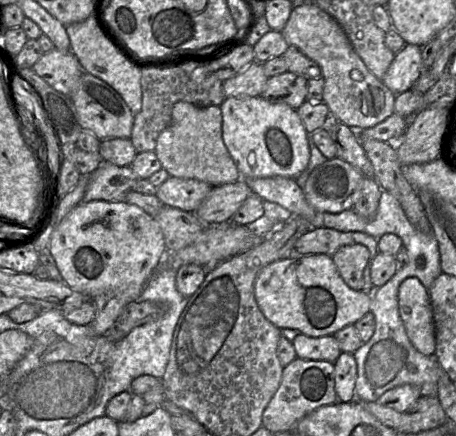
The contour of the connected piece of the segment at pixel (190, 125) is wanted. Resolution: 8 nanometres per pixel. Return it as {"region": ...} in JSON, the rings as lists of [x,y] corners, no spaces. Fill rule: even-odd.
{"region":[[[175,103],[168,126],[158,135],[154,152],[170,176],[195,179],[211,186],[233,183],[238,179],[238,170],[222,139],[220,106]]]}

